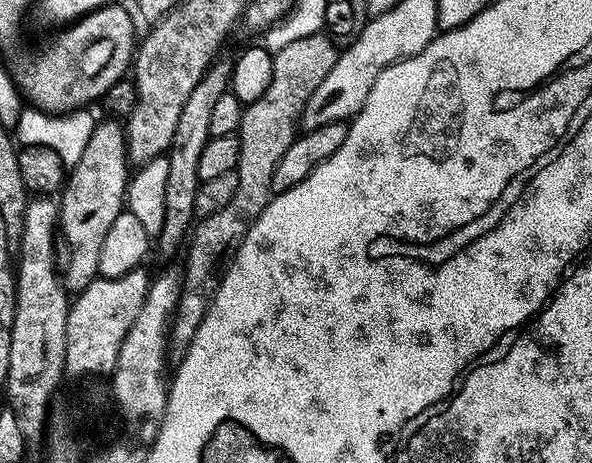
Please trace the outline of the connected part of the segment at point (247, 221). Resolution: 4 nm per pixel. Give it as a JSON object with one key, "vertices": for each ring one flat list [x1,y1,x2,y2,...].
{"vertices":[[321,32,302,36,302,40,294,40,272,55,274,76,270,76,270,85,266,87,266,92,262,92,262,96,258,96,258,100,245,105,238,131,240,151,235,168,238,192,231,198,230,204,226,204,226,208,200,218,191,231,187,243,188,255,184,258,184,266,182,265,180,299,168,327,169,359,179,360,188,351,188,345,194,340,206,316,208,305,224,279,228,263,232,261,258,216,262,216,262,212,272,201,274,168,278,168,278,160,282,160,286,148,290,148,290,144,296,139,306,100,314,96,314,88,318,88,318,84,326,80,330,68,334,68,337,53,337,43,327,33]]}

